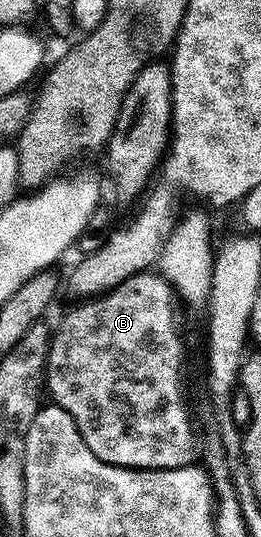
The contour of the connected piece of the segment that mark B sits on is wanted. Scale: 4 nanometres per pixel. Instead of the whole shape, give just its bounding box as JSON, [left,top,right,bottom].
[45,272,195,470]

